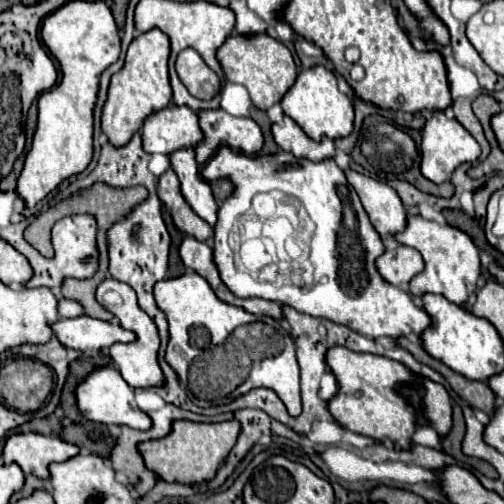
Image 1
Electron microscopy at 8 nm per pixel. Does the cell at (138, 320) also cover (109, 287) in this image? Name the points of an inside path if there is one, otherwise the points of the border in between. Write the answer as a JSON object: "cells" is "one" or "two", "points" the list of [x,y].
{"cells":"one","points":[[125,296],[117,288]]}

